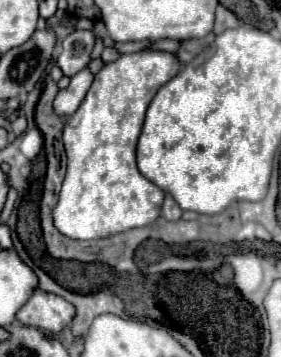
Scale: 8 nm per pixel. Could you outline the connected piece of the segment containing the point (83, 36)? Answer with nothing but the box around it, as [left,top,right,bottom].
[58,30,95,77]

